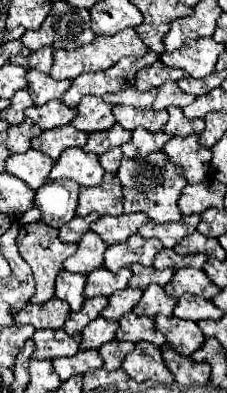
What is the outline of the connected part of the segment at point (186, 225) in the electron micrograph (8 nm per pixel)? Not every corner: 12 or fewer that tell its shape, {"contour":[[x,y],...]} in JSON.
{"contour":[[198,214],[158,224],[148,220],[138,228],[144,238],[158,238],[164,248],[174,248],[196,230]]}

